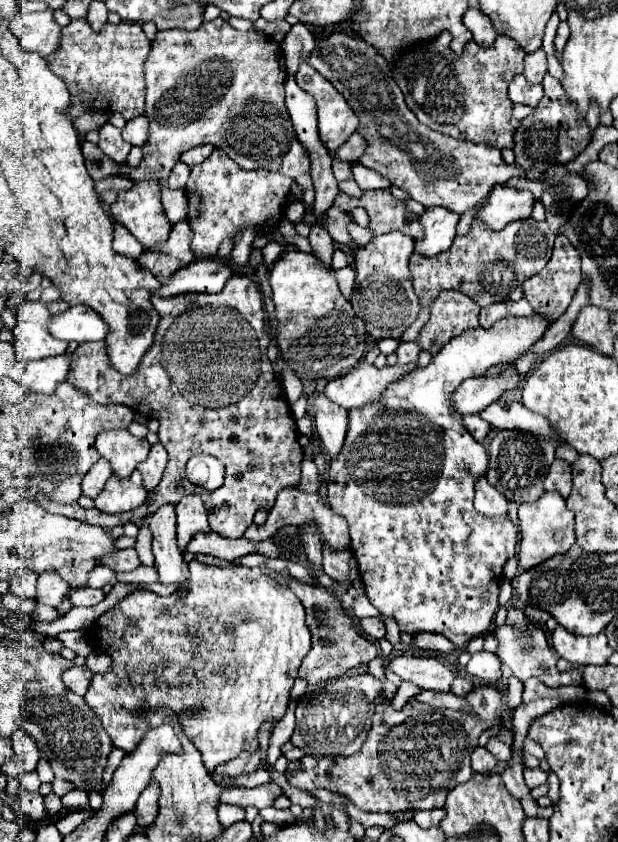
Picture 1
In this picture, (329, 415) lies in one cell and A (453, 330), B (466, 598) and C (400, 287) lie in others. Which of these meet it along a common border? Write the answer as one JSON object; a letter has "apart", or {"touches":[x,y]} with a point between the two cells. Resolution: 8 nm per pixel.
{"A":"apart","B":{"touches":[344,436]},"C":"apart"}

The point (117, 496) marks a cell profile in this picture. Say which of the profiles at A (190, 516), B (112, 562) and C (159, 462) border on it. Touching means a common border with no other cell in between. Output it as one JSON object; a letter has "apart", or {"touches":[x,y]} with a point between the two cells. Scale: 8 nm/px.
{"A":"apart","B":"apart","C":{"touches":[142,481]}}

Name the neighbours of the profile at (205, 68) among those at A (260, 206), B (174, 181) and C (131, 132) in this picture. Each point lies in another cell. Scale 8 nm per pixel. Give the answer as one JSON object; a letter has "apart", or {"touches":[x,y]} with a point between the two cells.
{"A":{"touches":[252,169]},"B":{"touches":[172,168]},"C":{"touches":[148,129]}}

